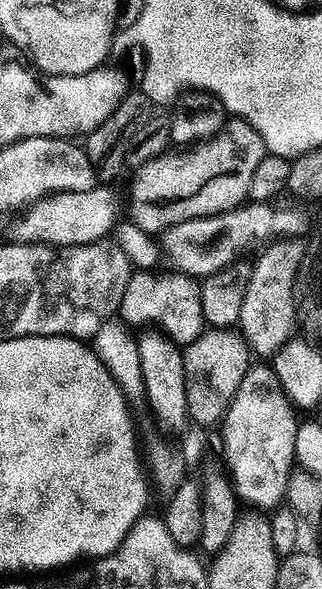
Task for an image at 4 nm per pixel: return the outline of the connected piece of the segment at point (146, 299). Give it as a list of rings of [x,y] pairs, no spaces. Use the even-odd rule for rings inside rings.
[[[137,271],[132,274],[129,279],[129,287],[125,287],[125,295],[121,299],[119,304],[118,316],[121,318],[122,324],[127,327],[134,327],[133,325],[147,325],[143,327],[154,327],[156,330],[161,331],[164,337],[170,338],[175,342],[176,345],[180,347],[186,347],[189,343],[193,343],[197,340],[201,334],[205,331],[205,322],[203,319],[203,312],[201,311],[201,295],[199,294],[201,285],[196,278],[188,277],[186,274],[181,272],[171,272],[171,273],[159,273],[160,271]]]

